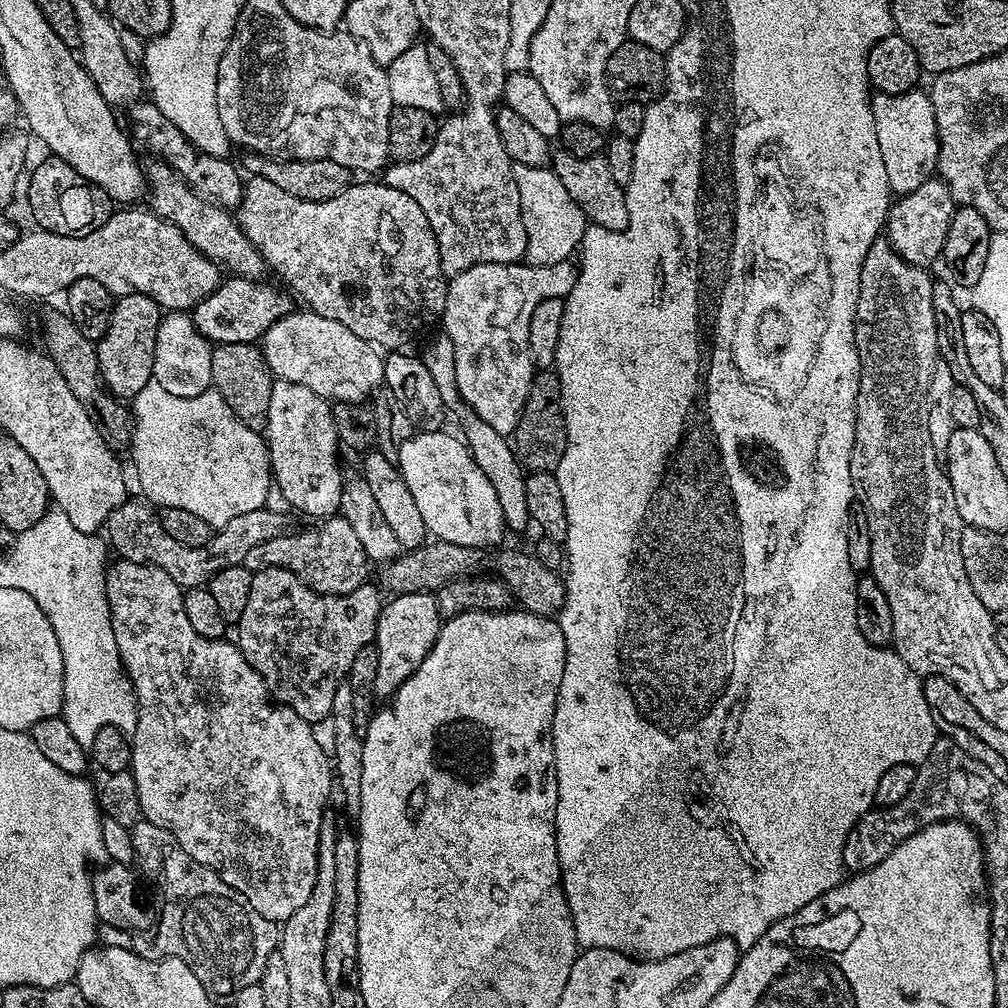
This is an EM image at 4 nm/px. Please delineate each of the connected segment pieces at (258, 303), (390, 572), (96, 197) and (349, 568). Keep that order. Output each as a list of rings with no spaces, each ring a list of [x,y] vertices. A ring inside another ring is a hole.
[[[245,276],[225,279],[206,299],[191,309],[192,323],[213,345],[260,342],[264,332],[274,325],[274,322],[294,311],[293,297],[283,287],[275,288],[266,281],[264,278],[248,280]]]
[[[445,540],[425,542],[420,548],[401,551],[399,556],[395,556],[393,560],[383,565],[379,569],[378,584],[385,593],[398,596],[407,592],[435,594],[451,580],[480,578],[485,574],[495,574],[512,591],[513,601],[523,611],[533,612],[536,616],[559,617],[566,598],[565,577],[557,569],[543,564],[531,551],[515,552],[512,548],[503,548],[499,550],[467,548]],[[500,550],[501,552],[496,552]]]
[[[49,155],[32,172],[28,180],[28,208],[36,219],[37,229],[53,232],[59,236],[85,236],[88,232],[98,230],[108,221],[104,217],[104,204],[108,196],[97,184],[82,178],[74,166],[57,156]]]
[[[333,514],[321,519],[313,528],[304,528],[301,532],[289,531],[278,538],[270,538],[270,542],[262,542],[262,546],[254,546],[250,554],[243,558],[246,568],[285,568],[290,570],[299,580],[304,580],[310,587],[325,594],[339,594],[358,590],[369,579],[370,561],[366,550],[362,550],[362,541],[354,531],[354,526],[345,516]]]

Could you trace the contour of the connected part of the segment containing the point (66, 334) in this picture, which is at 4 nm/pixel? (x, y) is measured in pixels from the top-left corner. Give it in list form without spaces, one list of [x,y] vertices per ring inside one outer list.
[[[63,311],[46,313],[40,324],[44,327],[43,351],[52,359],[54,366],[58,366],[58,374],[66,378],[66,386],[70,386],[74,398],[82,402],[86,414],[90,414],[96,421],[105,440],[117,440],[118,443],[127,445],[130,440],[130,412],[104,385],[96,357],[97,345],[90,338],[86,338],[86,334],[79,332],[72,324],[72,319]]]

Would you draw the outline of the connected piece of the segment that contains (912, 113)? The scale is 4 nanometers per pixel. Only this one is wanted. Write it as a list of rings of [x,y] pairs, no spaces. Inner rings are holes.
[[[913,90],[902,94],[876,92],[871,97],[874,134],[878,134],[878,150],[882,150],[882,162],[886,165],[886,178],[893,193],[903,194],[918,190],[922,182],[933,179],[938,162],[938,126],[934,122],[934,106],[927,91]]]

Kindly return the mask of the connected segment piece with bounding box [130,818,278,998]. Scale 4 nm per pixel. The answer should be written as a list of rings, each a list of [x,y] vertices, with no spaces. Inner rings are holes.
[[[141,818],[130,831],[136,851],[135,863],[140,864],[142,876],[144,871],[146,879],[156,880],[160,896],[164,899],[164,905],[160,908],[160,921],[156,924],[156,948],[160,951],[157,953],[161,957],[177,956],[186,962],[186,966],[194,970],[194,978],[202,982],[213,998],[232,998],[243,987],[259,984],[266,970],[266,958],[270,958],[270,954],[278,948],[277,925],[262,918],[262,914],[258,914],[258,910],[254,910],[254,906],[250,906],[250,902],[238,894],[238,890],[226,886],[226,882],[222,882],[214,870],[190,858],[190,854],[186,854],[186,850],[182,850],[182,846],[178,846],[178,842],[162,826],[154,826],[154,822]]]

